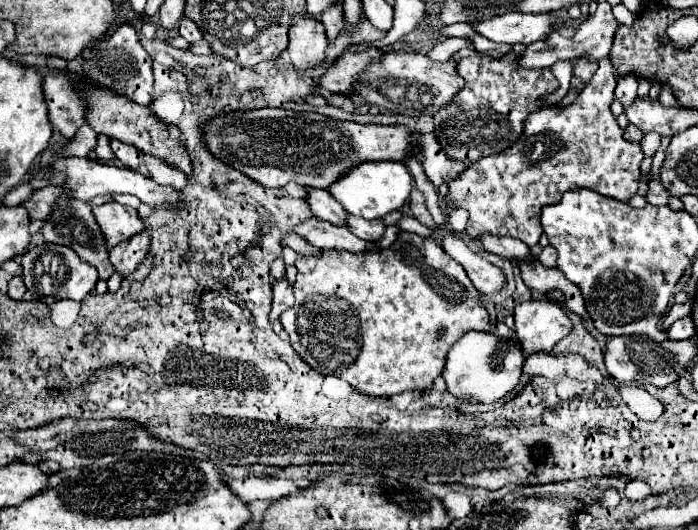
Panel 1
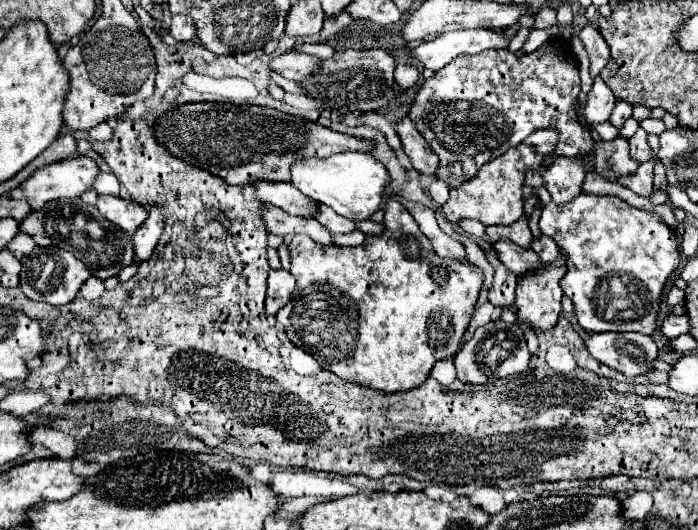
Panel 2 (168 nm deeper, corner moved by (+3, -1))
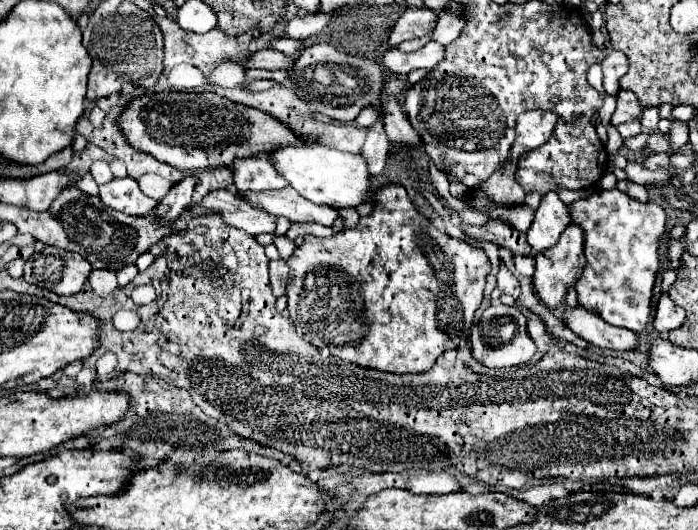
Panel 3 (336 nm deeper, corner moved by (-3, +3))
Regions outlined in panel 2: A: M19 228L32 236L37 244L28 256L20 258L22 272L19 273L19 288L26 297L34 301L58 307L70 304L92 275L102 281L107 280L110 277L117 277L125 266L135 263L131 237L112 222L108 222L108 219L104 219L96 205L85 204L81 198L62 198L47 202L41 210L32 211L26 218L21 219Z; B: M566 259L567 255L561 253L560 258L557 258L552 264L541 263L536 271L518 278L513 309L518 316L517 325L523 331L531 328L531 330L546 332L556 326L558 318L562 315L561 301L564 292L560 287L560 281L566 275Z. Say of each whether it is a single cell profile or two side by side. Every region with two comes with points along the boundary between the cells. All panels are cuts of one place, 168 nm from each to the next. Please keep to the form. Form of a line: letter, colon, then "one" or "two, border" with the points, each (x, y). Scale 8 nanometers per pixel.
A: two, border (36, 245), (56, 245), (70, 251), (92, 274)
B: one

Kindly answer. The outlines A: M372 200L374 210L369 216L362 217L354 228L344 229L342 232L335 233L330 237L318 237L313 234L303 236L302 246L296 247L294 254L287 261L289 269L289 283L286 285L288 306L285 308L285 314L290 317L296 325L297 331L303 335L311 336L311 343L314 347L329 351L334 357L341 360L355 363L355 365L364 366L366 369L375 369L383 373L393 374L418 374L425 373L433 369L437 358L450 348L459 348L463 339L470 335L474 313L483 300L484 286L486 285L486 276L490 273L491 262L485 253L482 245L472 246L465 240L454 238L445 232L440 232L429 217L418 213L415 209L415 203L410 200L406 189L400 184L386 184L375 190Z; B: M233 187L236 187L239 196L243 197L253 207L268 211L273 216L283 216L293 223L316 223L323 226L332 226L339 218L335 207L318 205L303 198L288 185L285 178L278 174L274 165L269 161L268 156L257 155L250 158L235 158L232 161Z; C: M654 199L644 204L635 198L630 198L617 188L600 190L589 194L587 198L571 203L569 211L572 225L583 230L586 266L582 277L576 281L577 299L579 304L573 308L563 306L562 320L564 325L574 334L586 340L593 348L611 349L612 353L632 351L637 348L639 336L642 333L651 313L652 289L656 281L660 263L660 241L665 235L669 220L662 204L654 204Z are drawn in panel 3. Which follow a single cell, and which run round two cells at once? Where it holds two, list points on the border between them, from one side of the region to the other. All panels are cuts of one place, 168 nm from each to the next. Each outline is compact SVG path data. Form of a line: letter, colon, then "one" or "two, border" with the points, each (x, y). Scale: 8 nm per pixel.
A: one
B: two, border (288, 185), (279, 189), (269, 189), (261, 192), (239, 192)
C: two, border (579, 304), (593, 311), (610, 324), (631, 329), (636, 333)

